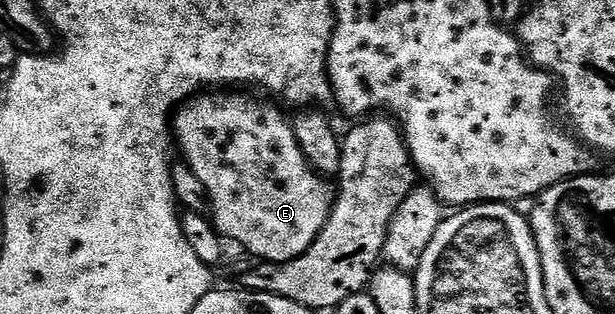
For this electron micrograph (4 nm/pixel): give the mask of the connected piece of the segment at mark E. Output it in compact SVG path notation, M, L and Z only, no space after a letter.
M205 91L194 96L184 107L176 110L171 121L171 133L176 148L181 149L184 164L199 175L205 193L209 196L211 220L226 242L238 241L253 257L262 262L290 261L323 231L333 209L335 189L326 178L307 163L303 151L293 134L290 118L284 117L273 105L248 97L245 91Z

